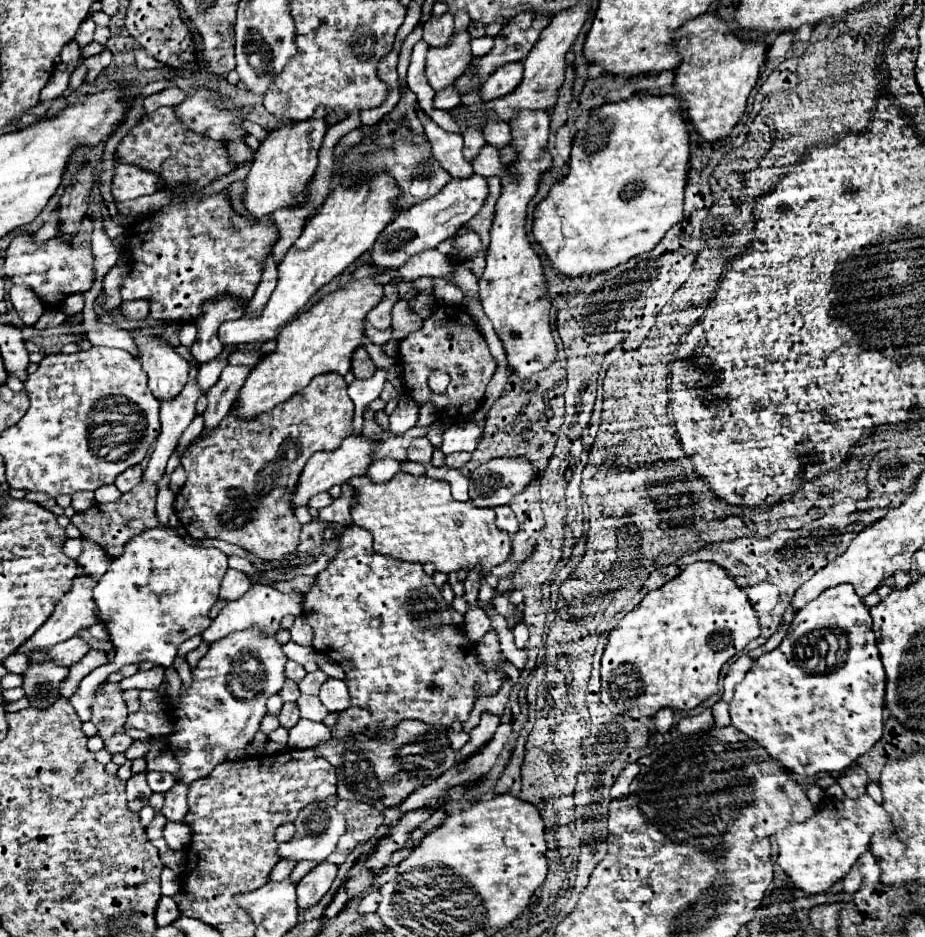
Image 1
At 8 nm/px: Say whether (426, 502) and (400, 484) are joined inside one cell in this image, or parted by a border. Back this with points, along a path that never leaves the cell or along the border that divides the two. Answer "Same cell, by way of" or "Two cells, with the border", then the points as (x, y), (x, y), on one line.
Same cell, by way of (410, 494)

